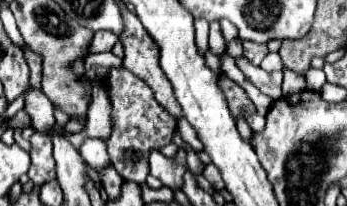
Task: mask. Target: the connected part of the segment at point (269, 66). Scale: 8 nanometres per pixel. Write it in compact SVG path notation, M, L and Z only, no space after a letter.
M267 53L259 67L265 69L265 71L281 71L283 69L283 63L281 63L281 57L277 53Z

